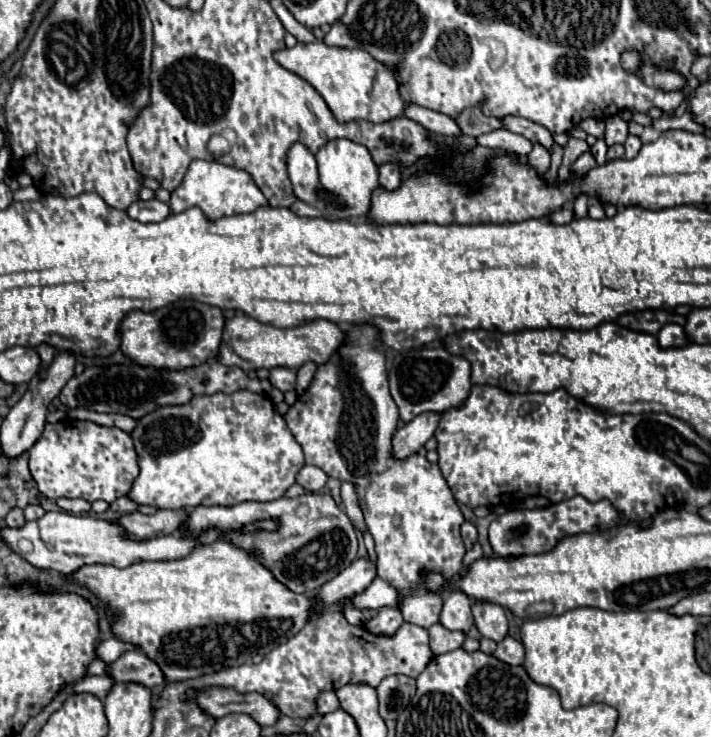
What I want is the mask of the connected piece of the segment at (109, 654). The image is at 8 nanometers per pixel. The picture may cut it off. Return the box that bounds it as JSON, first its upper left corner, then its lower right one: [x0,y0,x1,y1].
[96,639,136,663]

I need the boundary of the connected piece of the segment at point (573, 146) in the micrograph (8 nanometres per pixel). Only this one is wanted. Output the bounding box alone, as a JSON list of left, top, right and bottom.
[558,133,588,181]

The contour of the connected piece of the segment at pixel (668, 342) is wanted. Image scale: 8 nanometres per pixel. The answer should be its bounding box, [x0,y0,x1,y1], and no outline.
[658,323,688,347]

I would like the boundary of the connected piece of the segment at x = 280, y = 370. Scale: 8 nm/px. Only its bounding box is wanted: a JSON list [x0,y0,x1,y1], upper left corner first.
[270,367,296,391]

